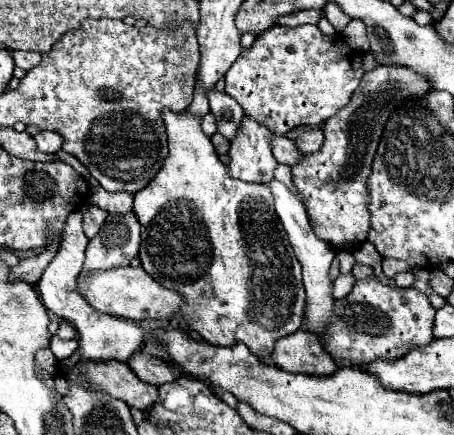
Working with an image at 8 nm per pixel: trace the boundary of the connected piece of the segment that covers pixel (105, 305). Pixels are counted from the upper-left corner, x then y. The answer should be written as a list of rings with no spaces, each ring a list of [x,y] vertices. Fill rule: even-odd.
[[[112,268],[104,272],[92,272],[86,276],[80,276],[78,280],[80,294],[88,300],[92,308],[104,314],[120,316],[126,320],[146,320],[146,318],[170,318],[180,312],[180,304],[184,304],[184,296],[164,288],[158,284],[150,274],[144,272],[144,268]]]

